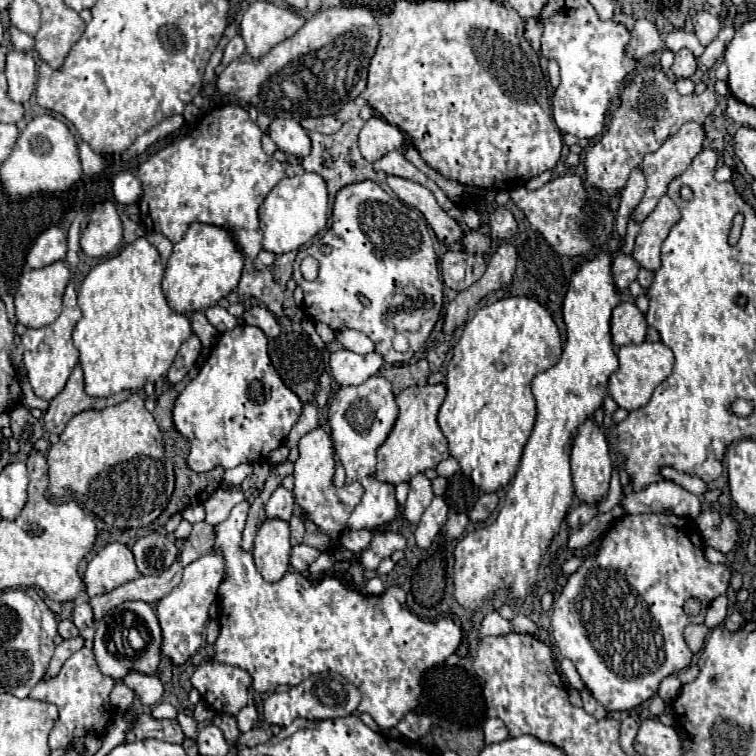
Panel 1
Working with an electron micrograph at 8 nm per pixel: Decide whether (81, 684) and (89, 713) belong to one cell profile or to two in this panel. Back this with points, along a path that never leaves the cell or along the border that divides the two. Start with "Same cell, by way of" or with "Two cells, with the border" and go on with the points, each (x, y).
Same cell, by way of (86, 693)

